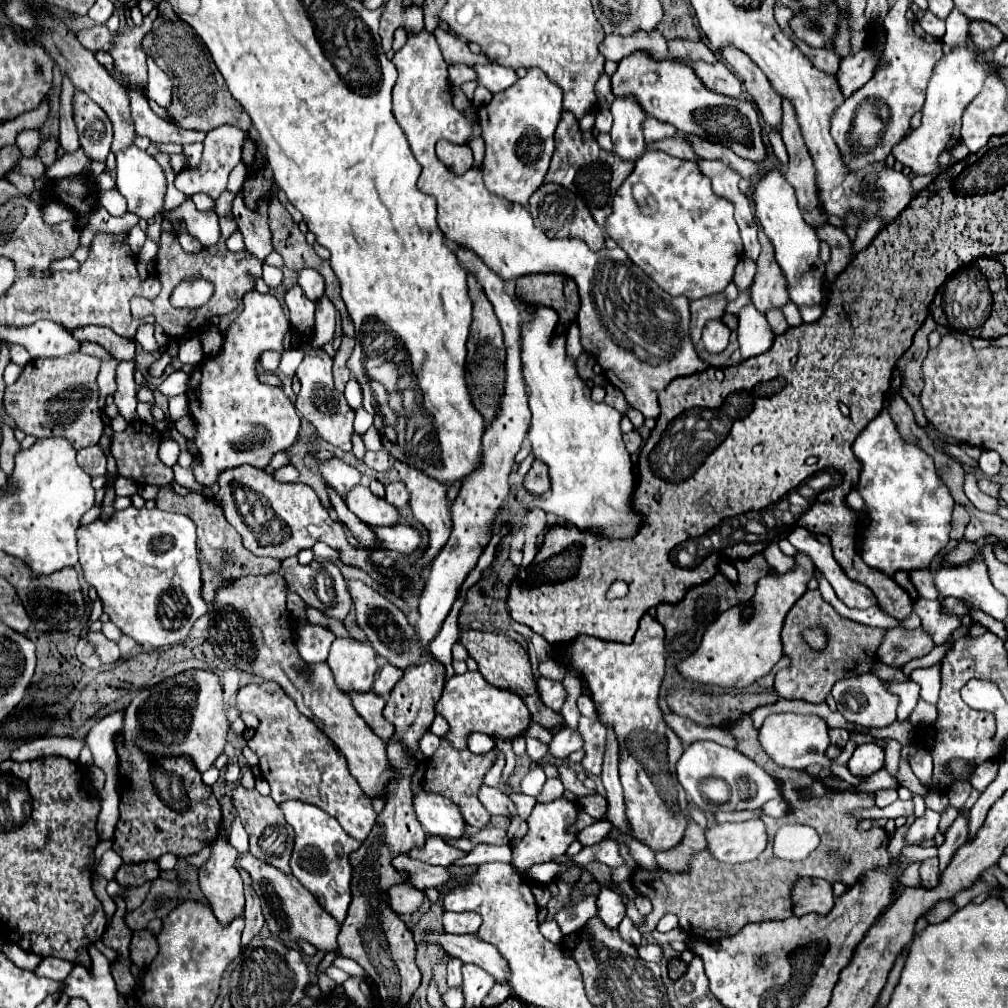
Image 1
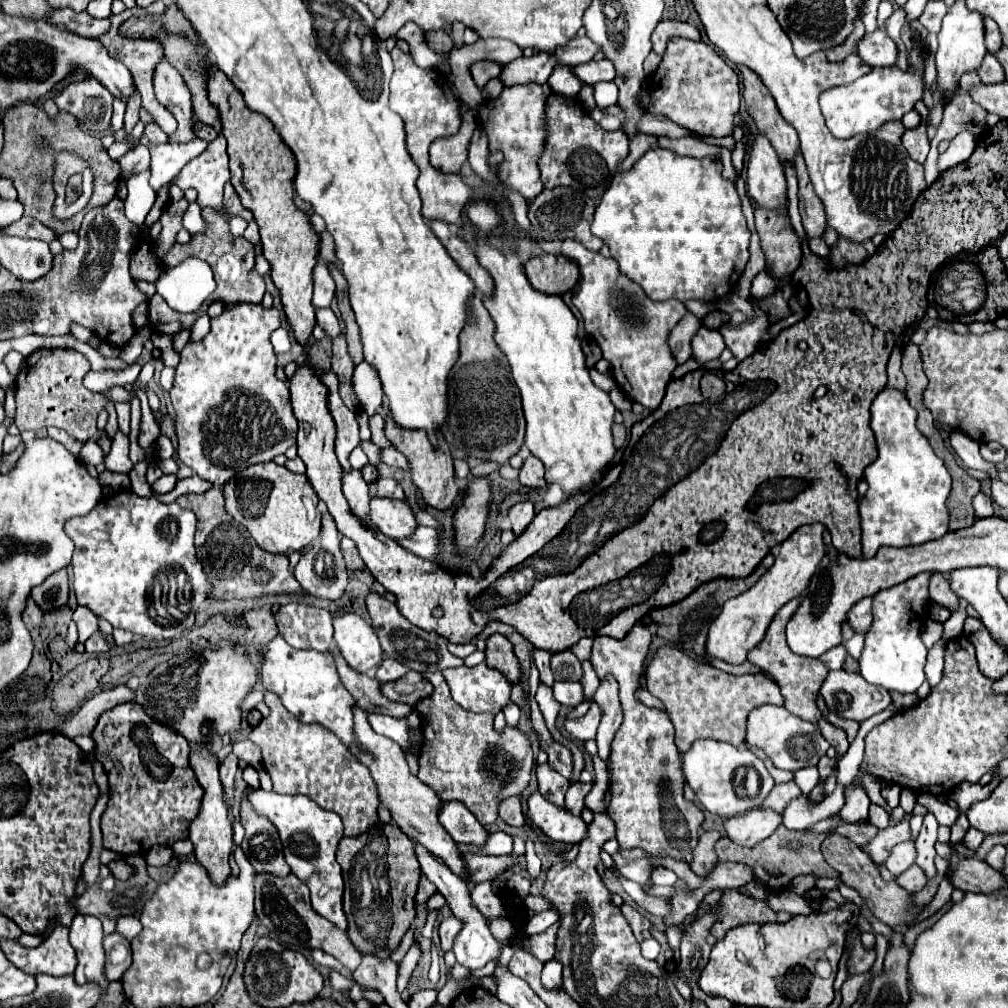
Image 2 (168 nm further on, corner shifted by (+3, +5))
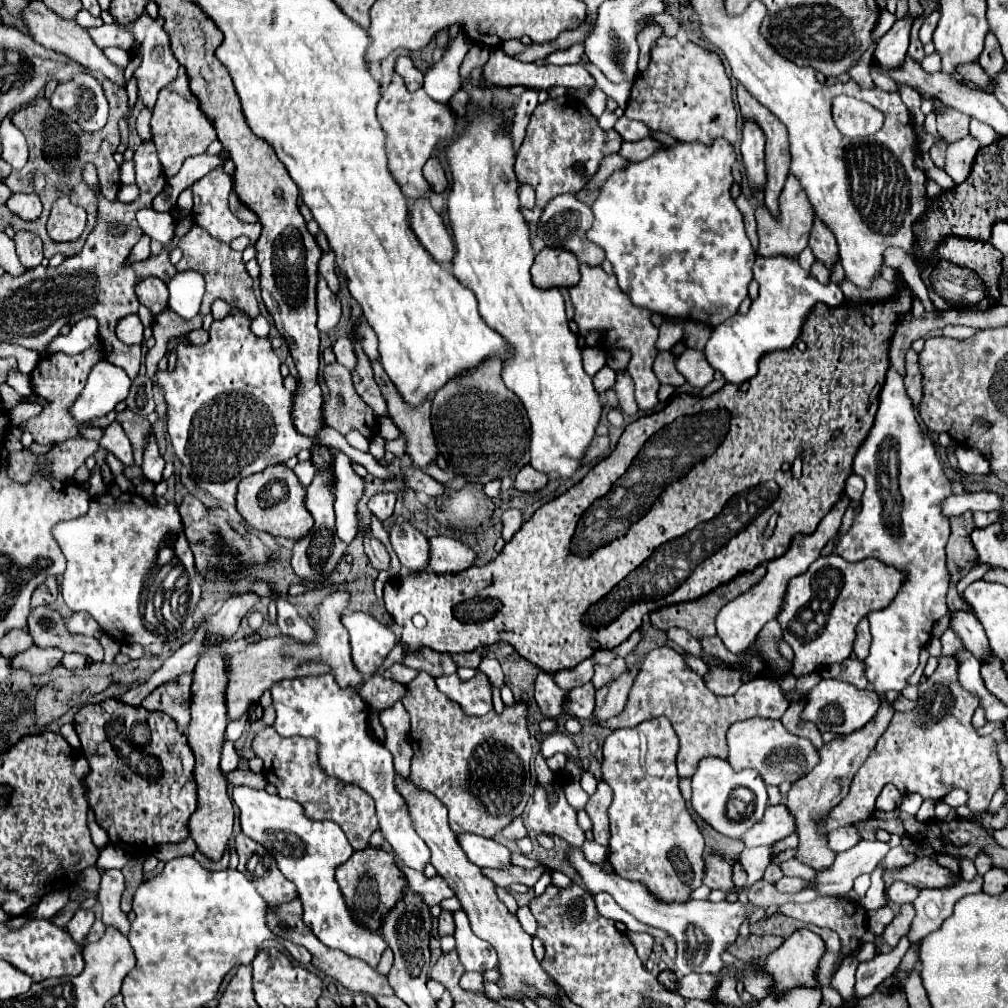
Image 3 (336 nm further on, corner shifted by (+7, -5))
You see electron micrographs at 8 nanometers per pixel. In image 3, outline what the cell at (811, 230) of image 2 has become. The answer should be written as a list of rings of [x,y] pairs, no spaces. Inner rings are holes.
[[[817,216],[813,220],[813,228],[809,234],[809,246],[815,258],[827,264],[827,268],[831,268],[831,264],[837,260],[837,242],[833,238],[833,232]]]

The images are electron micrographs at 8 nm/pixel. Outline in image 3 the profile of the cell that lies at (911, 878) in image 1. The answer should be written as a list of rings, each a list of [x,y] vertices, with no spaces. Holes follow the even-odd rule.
[[[977,875],[963,886],[942,889],[922,889],[915,899],[915,920],[909,930],[909,940],[917,942],[937,930],[943,920],[953,912],[953,906],[965,894],[975,894],[983,890],[983,876]]]

